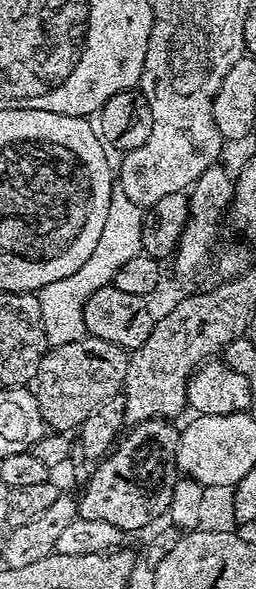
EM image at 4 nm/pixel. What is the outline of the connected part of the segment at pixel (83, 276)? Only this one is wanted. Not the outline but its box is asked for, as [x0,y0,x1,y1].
[37,191,146,346]

